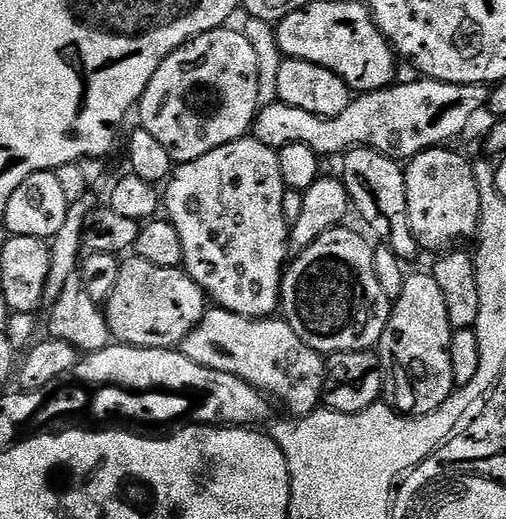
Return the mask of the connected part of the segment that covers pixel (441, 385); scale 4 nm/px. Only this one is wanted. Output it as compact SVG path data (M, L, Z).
M413 272L407 274L405 280L405 288L401 292L401 296L394 299L391 307L391 315L389 320L385 324L385 332L381 336L379 345L377 347L378 353L383 360L383 369L385 371L385 398L389 403L391 409L398 410L400 415L410 416L413 418L420 418L425 416L429 412L433 412L441 404L445 404L445 400L456 389L455 381L453 380L453 360L451 359L451 336L452 328L449 324L449 312L445 312L445 300L441 297L441 288L437 284L434 273L427 272L427 274L413 274Z

